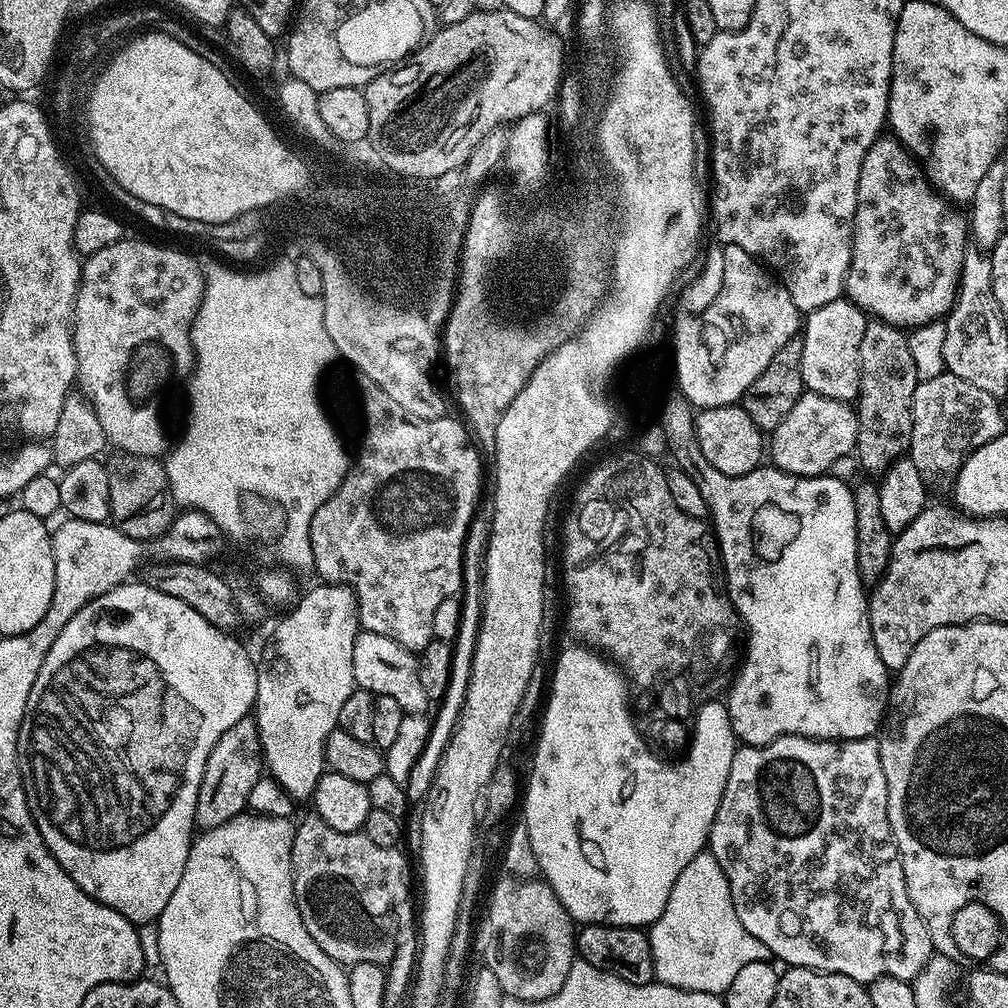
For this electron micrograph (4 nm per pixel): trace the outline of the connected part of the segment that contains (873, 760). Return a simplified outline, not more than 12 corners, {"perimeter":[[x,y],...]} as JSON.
{"perimeter":[[876,736],[737,747],[707,847],[777,961],[934,955]]}

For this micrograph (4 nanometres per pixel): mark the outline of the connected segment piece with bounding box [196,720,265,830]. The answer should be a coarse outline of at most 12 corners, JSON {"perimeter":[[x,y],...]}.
{"perimeter":[[244,726],[218,738],[196,803],[197,829],[248,808],[263,755],[244,760]]}

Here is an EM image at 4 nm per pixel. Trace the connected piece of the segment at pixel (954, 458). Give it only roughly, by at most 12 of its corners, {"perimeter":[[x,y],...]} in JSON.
{"perimeter":[[953,372],[921,380],[910,458],[951,481],[1006,430],[1001,401]]}

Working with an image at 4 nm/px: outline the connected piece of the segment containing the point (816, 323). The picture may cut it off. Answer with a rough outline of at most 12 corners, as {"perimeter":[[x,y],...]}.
{"perimeter":[[826,302],[802,324],[802,382],[855,401],[869,317]]}

